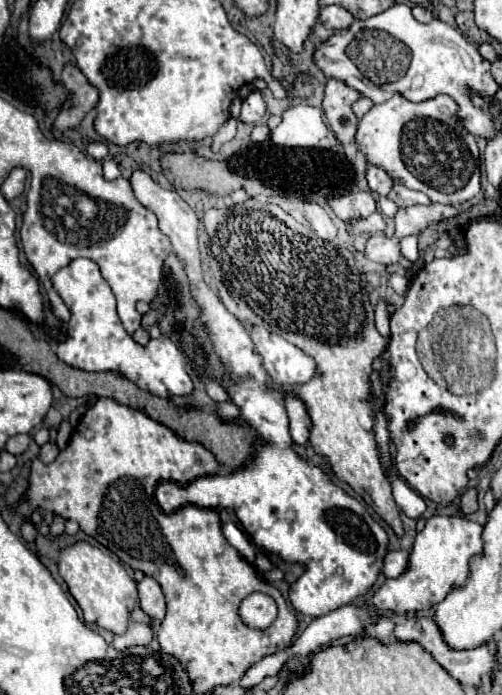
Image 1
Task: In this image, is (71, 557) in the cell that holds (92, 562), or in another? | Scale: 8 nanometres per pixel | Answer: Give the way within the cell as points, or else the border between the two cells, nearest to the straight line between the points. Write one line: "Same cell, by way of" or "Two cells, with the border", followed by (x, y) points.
Same cell, by way of (81, 555)

